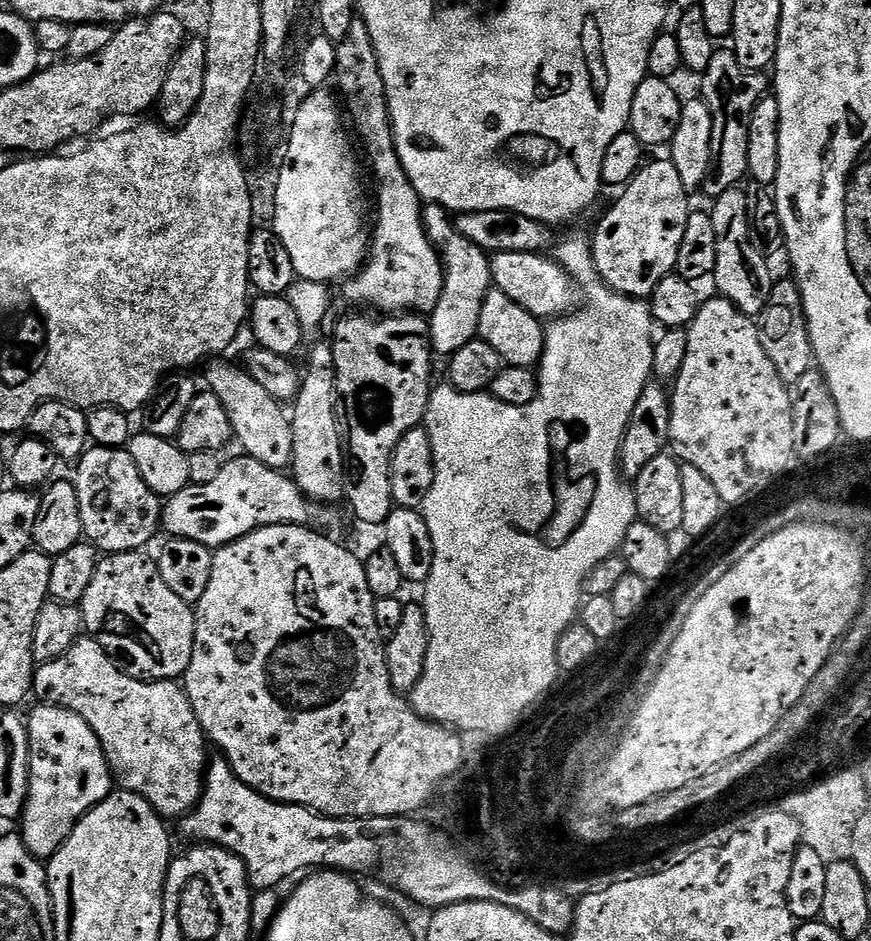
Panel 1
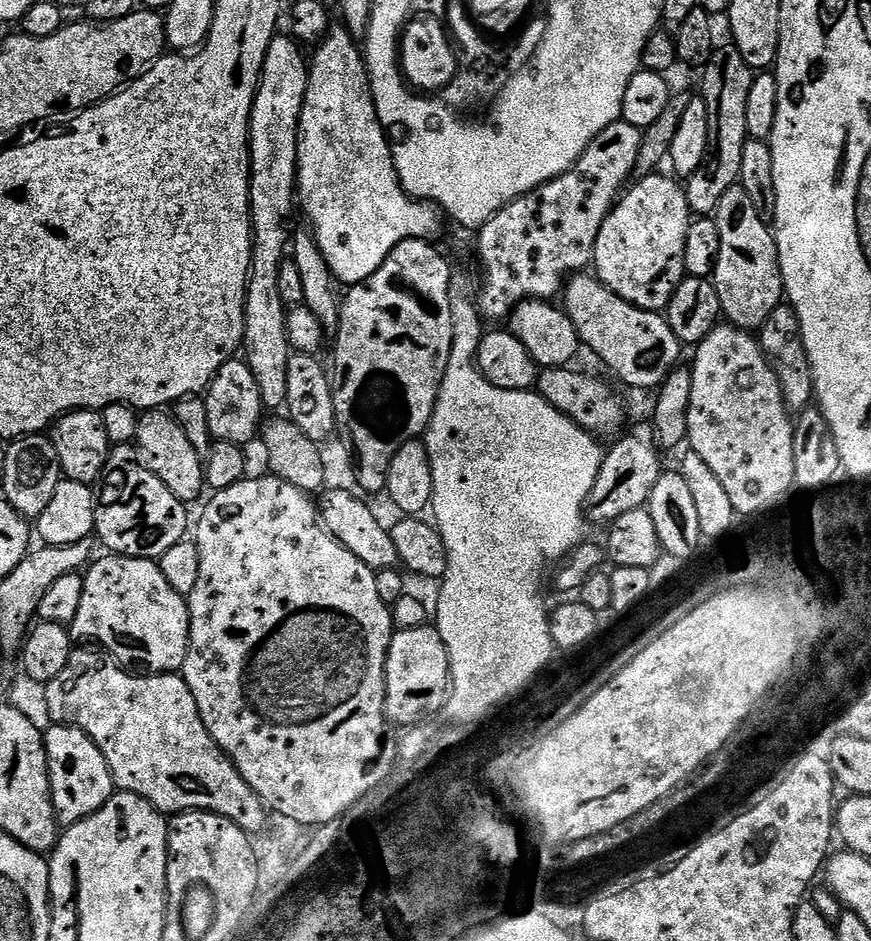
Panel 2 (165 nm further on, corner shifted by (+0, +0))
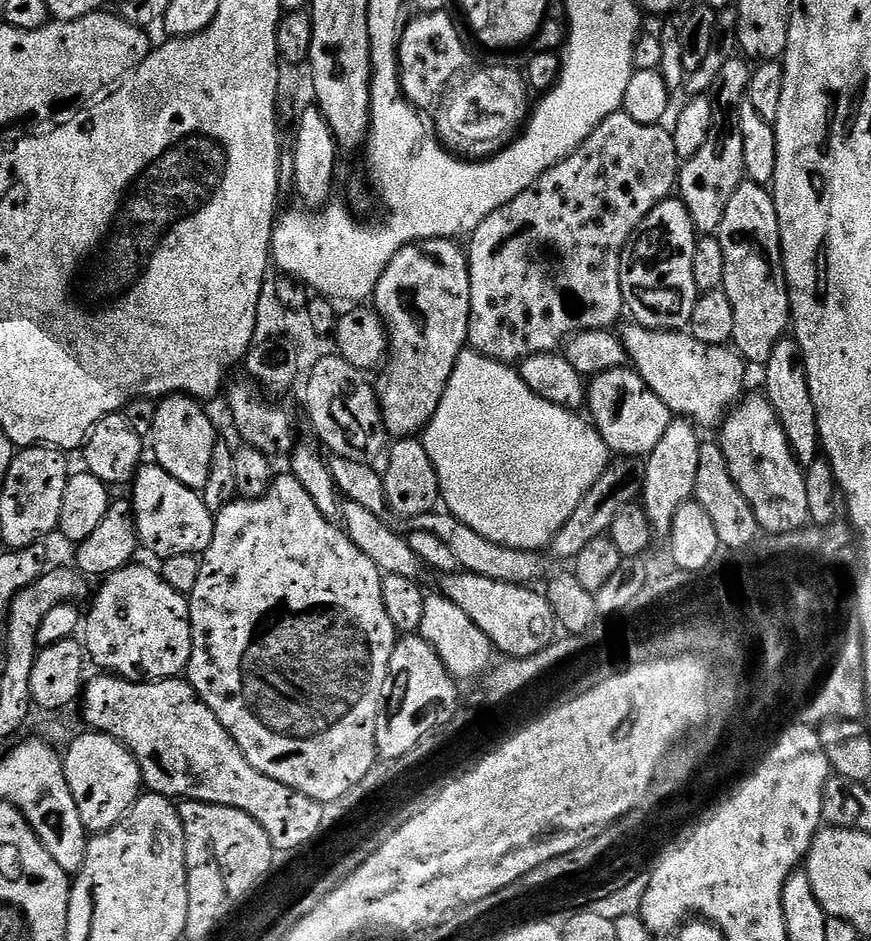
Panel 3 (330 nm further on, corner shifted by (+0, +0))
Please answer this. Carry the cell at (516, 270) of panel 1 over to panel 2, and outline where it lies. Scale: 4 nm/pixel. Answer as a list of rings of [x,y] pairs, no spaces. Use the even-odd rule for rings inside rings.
[[[578,274],[567,281],[562,293],[563,311],[574,324],[580,335],[581,345],[588,348],[621,380],[632,388],[659,389],[668,378],[670,370],[677,367],[680,360],[682,345],[680,339],[670,330],[667,319],[659,312],[647,312],[630,302],[626,302],[618,294],[610,291],[605,284],[592,274]]]

